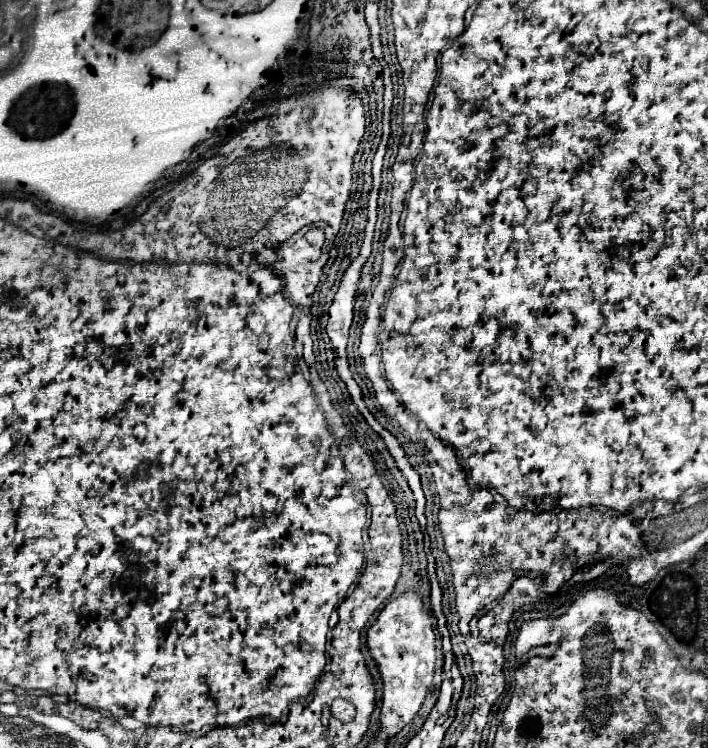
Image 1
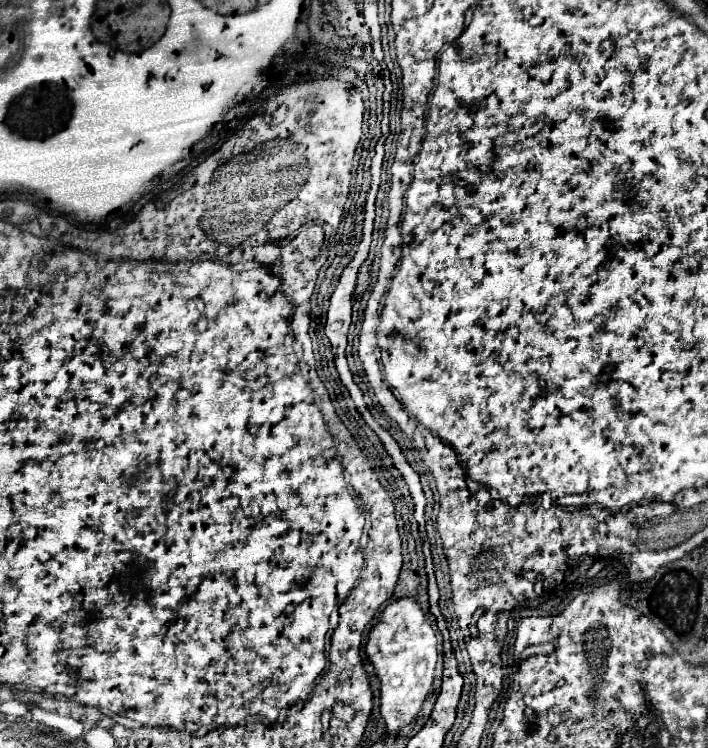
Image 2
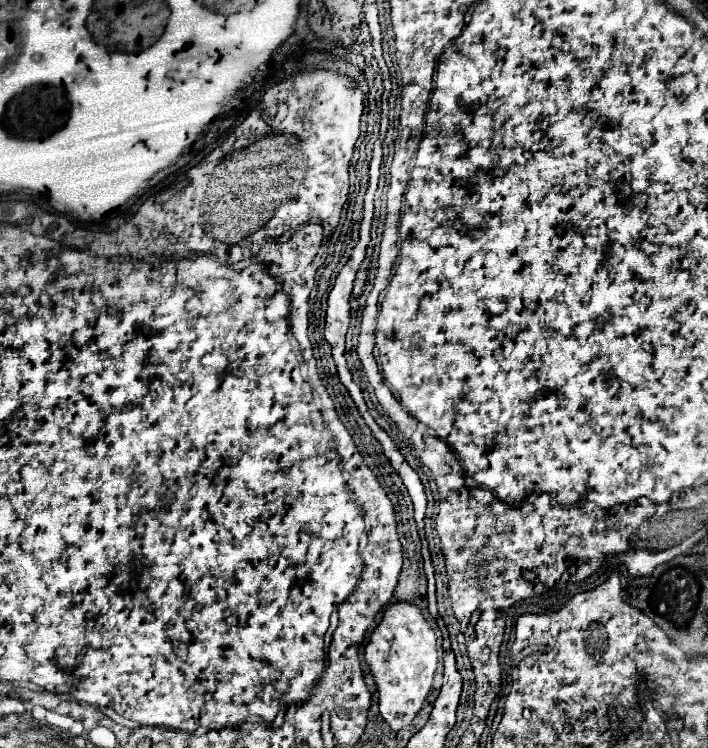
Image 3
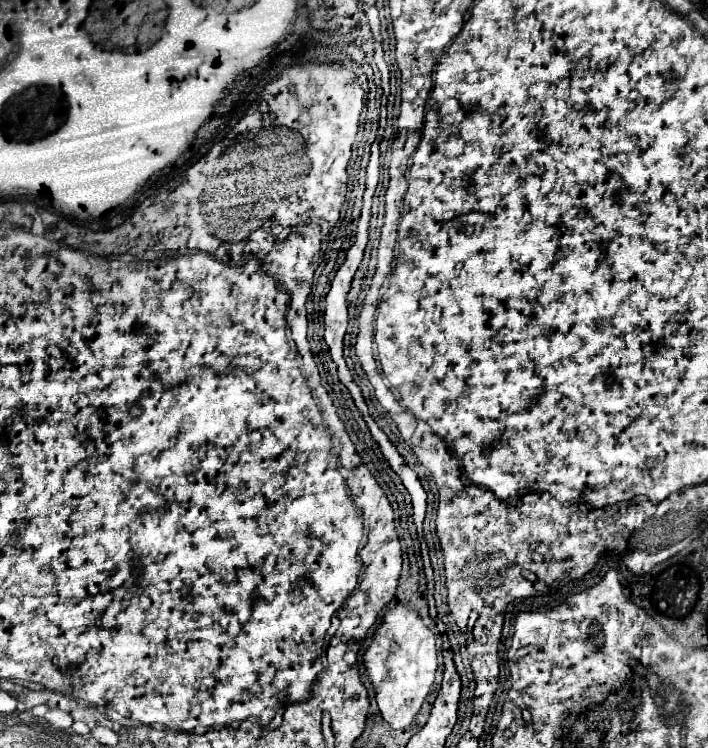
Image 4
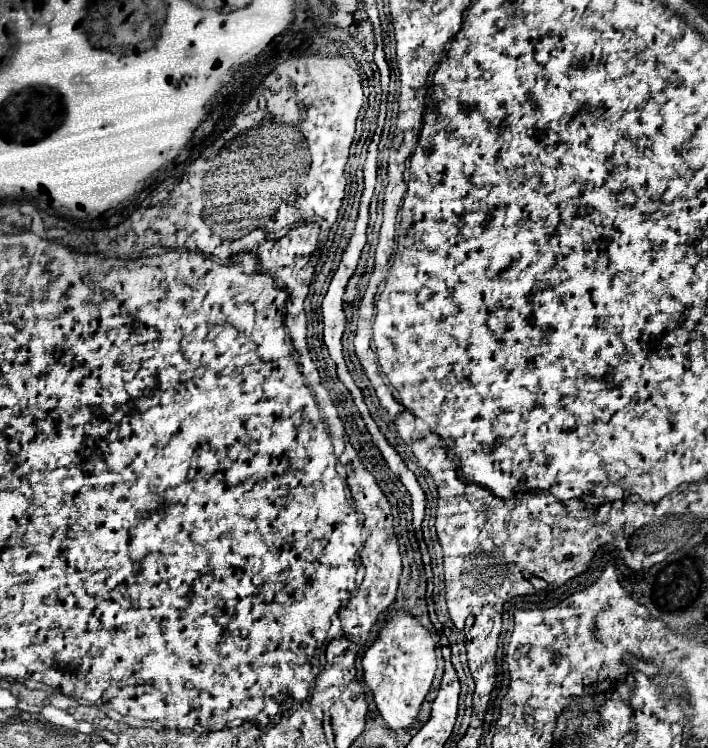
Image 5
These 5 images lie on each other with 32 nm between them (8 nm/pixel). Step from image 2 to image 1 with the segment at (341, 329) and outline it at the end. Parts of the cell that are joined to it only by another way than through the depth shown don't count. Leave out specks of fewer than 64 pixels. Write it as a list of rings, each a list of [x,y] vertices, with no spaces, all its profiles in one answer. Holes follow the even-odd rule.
[[[366,232],[364,242],[360,246],[360,256],[348,266],[348,270],[338,286],[338,292],[334,296],[332,308],[330,308],[330,320],[328,320],[326,332],[328,332],[334,352],[342,364],[344,362],[348,364],[346,342],[348,342],[348,330],[350,330],[352,318],[354,318],[354,296],[358,290],[358,282],[360,282],[360,270],[372,252],[372,238],[374,238],[374,232]]]

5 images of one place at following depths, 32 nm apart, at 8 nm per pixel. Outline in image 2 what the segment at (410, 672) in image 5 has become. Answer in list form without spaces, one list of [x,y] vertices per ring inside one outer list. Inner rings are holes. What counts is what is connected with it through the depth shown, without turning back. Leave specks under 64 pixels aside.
[[[414,598],[392,600],[382,610],[378,624],[368,632],[366,652],[380,678],[380,714],[386,724],[386,732],[398,732],[420,712],[434,680],[434,666],[438,658],[436,634],[422,606]]]

